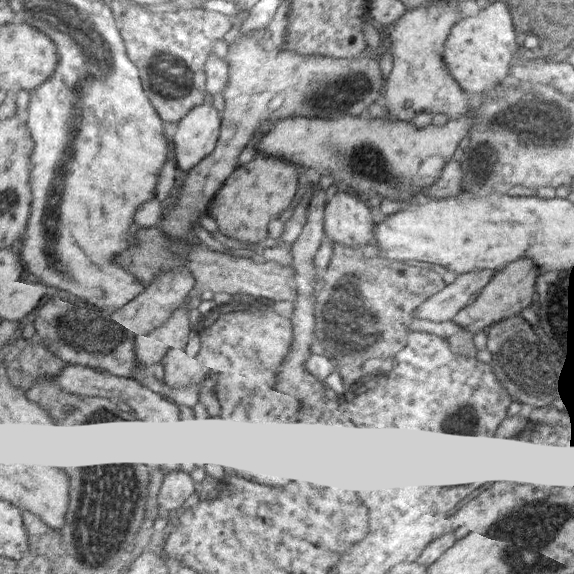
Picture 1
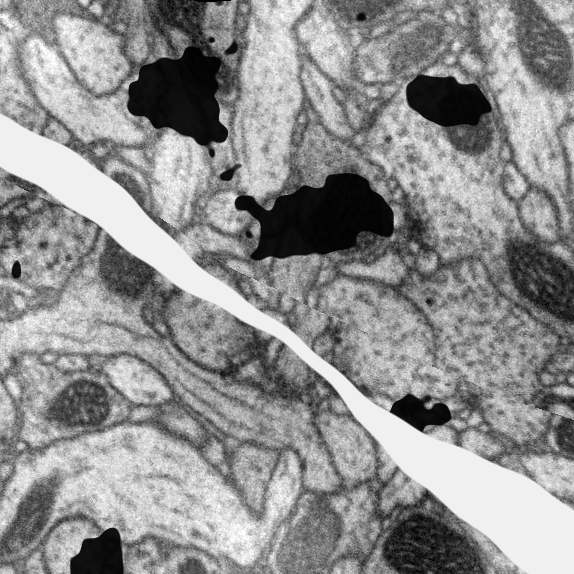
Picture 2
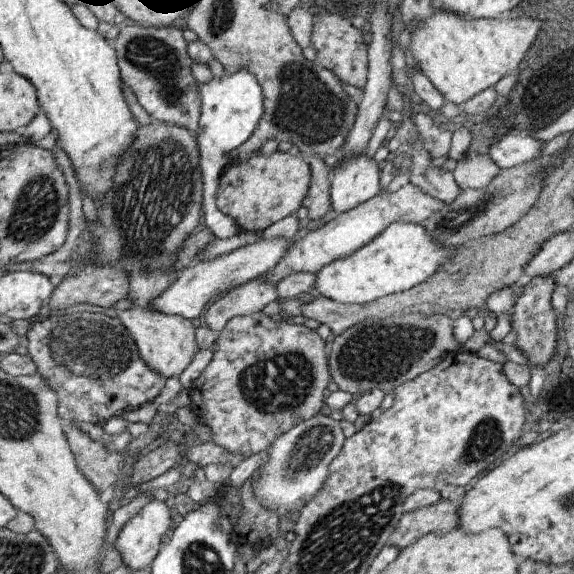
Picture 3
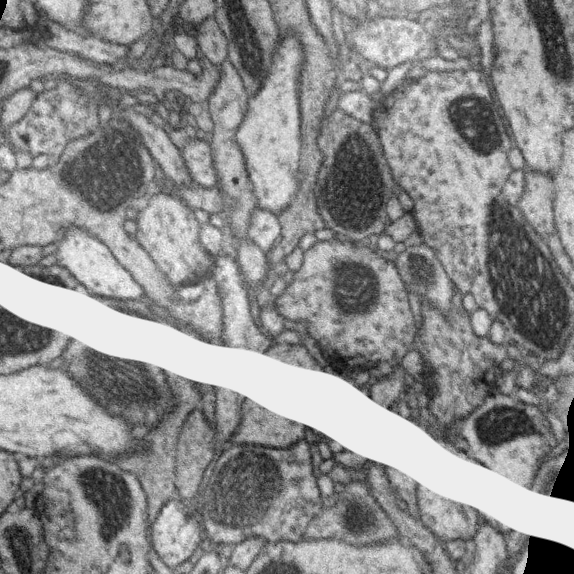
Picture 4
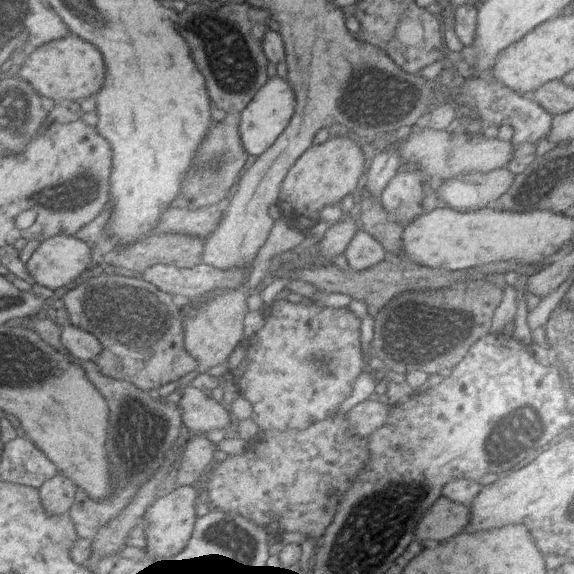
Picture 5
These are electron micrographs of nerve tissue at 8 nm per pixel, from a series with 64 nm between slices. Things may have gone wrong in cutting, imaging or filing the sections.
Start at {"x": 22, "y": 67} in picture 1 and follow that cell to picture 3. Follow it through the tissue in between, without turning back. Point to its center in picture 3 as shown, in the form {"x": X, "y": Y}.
{"x": 0, "y": 101}

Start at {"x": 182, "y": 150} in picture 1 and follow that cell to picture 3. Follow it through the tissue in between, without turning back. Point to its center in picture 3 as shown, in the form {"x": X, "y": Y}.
{"x": 231, "y": 106}

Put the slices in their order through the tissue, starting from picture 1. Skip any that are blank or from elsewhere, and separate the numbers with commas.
1, 2, 5, 4, 3

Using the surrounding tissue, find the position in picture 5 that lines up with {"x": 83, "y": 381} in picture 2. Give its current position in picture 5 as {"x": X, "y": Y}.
{"x": 260, "y": 70}

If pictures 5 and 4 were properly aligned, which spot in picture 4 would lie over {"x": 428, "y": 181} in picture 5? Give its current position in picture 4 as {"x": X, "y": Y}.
{"x": 210, "y": 138}

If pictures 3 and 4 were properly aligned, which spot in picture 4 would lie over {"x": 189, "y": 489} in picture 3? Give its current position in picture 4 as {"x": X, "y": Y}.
{"x": 425, "y": 404}

